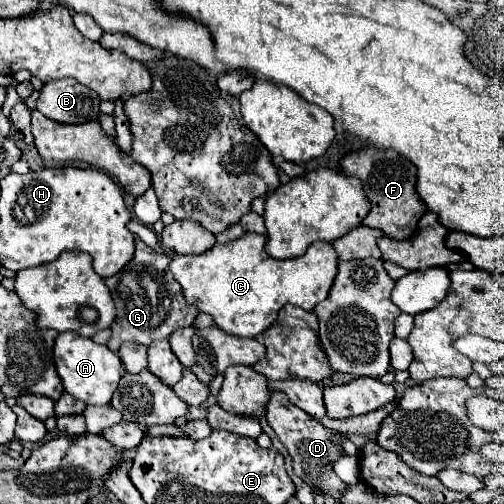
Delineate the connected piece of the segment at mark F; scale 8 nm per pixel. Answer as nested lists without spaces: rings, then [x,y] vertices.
[[[361,148],[341,158],[341,170],[347,176],[355,176],[363,184],[363,192],[371,202],[369,214],[363,218],[363,226],[379,228],[389,238],[403,240],[413,234],[417,222],[427,212],[425,204],[415,192],[415,166],[399,156],[395,150],[377,150],[377,148]]]

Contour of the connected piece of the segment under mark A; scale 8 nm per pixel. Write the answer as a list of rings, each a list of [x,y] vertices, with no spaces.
[[[61,332],[55,340],[53,358],[67,394],[93,406],[109,404],[121,378],[121,360],[117,354],[113,354],[107,346],[95,344],[91,338],[81,338],[77,332]]]

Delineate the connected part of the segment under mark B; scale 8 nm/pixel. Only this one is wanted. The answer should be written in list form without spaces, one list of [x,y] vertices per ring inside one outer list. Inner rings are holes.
[[[63,78],[43,84],[37,110],[55,122],[81,124],[97,118],[99,96],[77,80]]]

